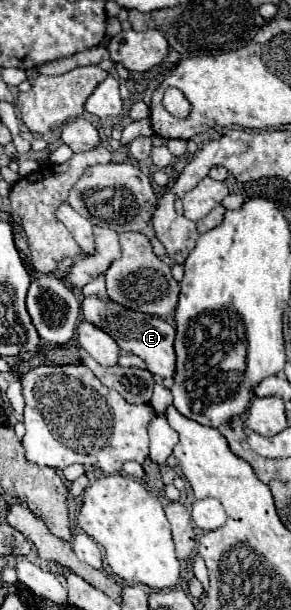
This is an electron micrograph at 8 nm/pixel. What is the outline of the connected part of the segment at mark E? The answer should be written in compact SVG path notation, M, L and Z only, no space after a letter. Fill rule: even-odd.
M95 296L83 298L81 310L83 310L85 320L95 324L97 328L105 330L119 344L121 350L125 350L129 354L137 354L147 364L149 372L157 374L159 378L173 378L173 374L175 374L175 350L173 350L175 328L173 328L173 324L169 324L157 316L127 310L121 304L111 302L111 300L103 302Z

